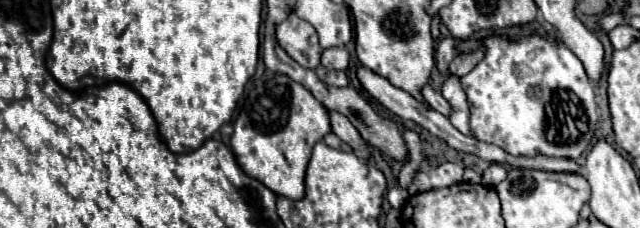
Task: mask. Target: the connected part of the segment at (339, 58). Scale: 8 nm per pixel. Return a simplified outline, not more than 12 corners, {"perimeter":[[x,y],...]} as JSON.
{"perimeter":[[331,47],[321,53],[325,69],[347,69],[345,47]]}

